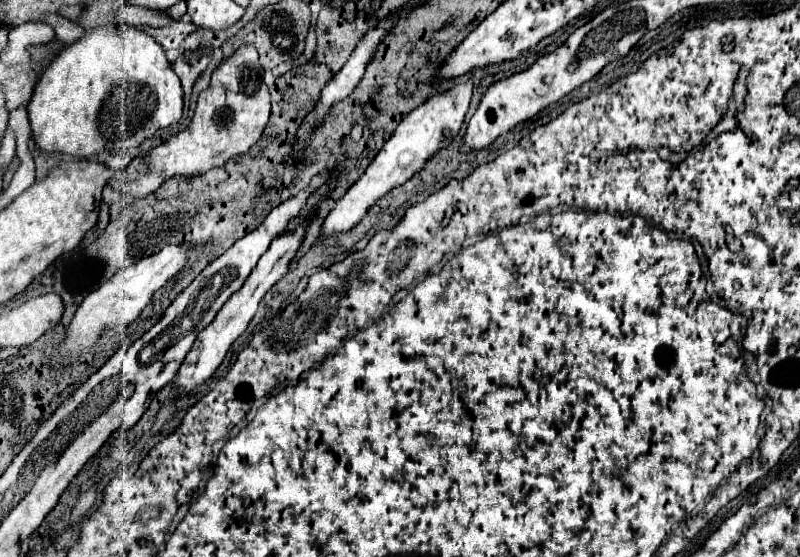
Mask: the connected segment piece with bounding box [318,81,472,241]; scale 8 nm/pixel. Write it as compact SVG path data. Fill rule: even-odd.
M466 81L448 93L432 97L422 107L414 109L408 117L404 117L398 129L394 131L394 135L384 143L380 153L368 165L366 173L348 189L348 193L340 201L336 201L334 209L328 213L328 217L322 223L318 241L336 233L350 231L354 225L358 225L358 221L362 221L368 209L374 207L384 195L388 195L394 187L412 179L416 173L424 169L424 165L436 151L448 147L464 123L470 97L472 97L472 81Z

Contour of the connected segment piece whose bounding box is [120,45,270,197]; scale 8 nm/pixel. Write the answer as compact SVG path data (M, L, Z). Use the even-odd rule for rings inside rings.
M244 45L232 57L224 59L212 73L210 87L200 93L190 125L160 147L152 149L148 155L136 157L128 165L126 183L120 191L132 197L146 197L174 175L196 177L212 167L222 167L232 157L246 153L260 139L268 117L270 93L264 85L264 71L258 63L258 51L254 45Z

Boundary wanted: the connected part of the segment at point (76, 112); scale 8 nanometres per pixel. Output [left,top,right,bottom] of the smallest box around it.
[26,25,184,157]

